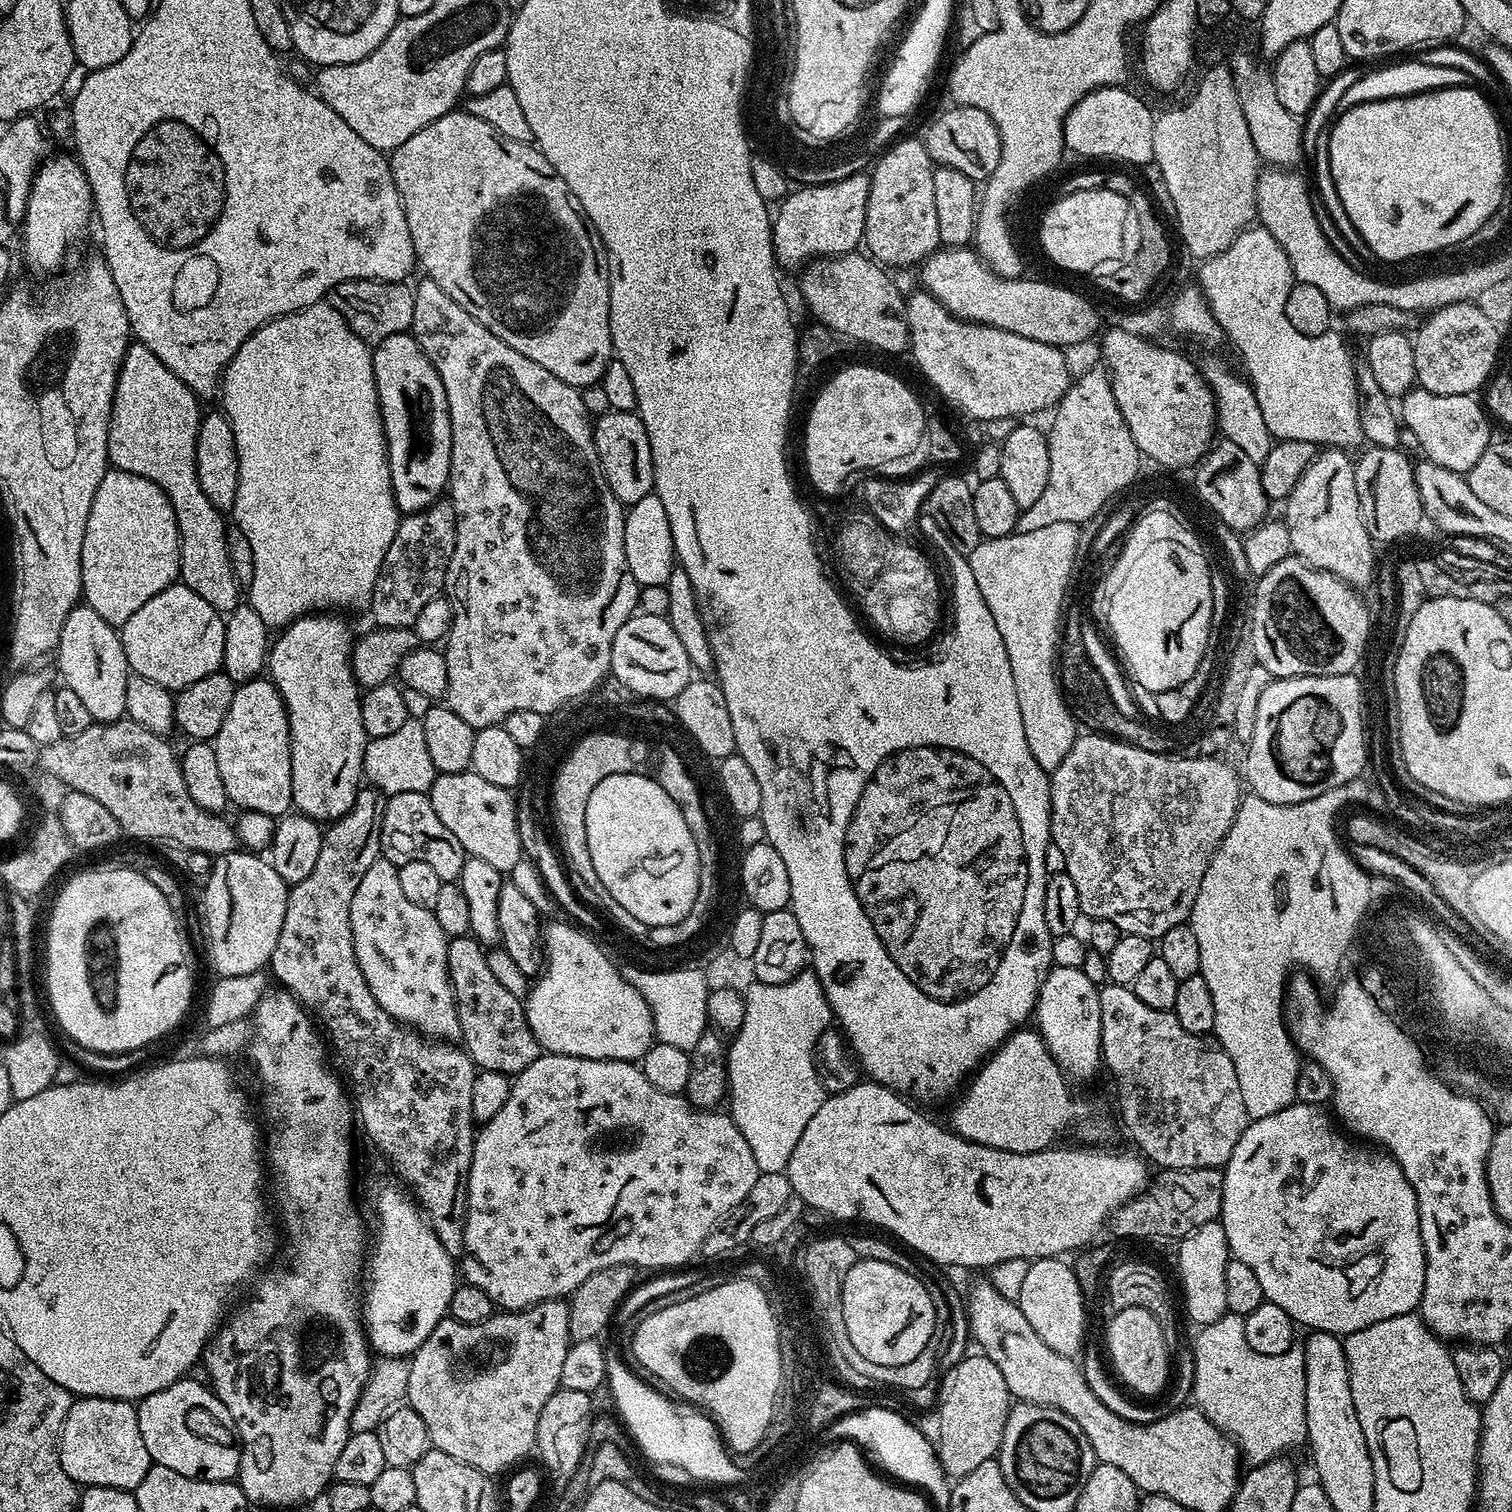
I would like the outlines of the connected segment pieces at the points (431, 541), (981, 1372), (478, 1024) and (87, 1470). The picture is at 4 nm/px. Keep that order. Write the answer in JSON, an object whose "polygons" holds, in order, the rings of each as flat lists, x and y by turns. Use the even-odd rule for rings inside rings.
{"polygons":[[[446,500,437,501,425,511,407,513,401,519,369,600,368,610,377,627,415,627,419,611,445,589,445,574,456,537,456,515]],[[965,1355,963,1360,953,1364,938,1384,940,1405,935,1405,934,1410,939,1417,941,1438,934,1447,944,1474,949,1478,970,1474,970,1470,982,1466,982,1462,993,1459,999,1453,1010,1407,1002,1370,998,1370,988,1356,972,1355]],[[469,934,449,939,448,976,452,980,452,989,456,995,462,1044,477,1069,494,1070,498,1074,506,1074,509,1078,514,1078,522,1070,526,1070,526,1066,530,1066,530,1062,534,1062,540,1057,542,1049,530,1030,521,997,510,994,510,990,505,990,494,979,490,966,486,966,486,951,475,936]],[[84,1396,81,1404,72,1409,71,1415,64,1421,60,1431,60,1461,62,1470,77,1486,110,1486,134,1490,142,1478,146,1478,146,1470,153,1463,146,1450,146,1442,142,1442,142,1430,138,1430,137,1405,131,1400,115,1400,114,1398,98,1398,97,1396]]]}

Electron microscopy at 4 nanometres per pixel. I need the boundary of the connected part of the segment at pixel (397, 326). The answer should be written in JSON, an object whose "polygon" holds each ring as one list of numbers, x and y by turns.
{"polygon":[[347,280,330,289,326,303,334,306,342,318,369,346,382,343,399,332,408,332,414,318,414,291,404,282,382,280]]}

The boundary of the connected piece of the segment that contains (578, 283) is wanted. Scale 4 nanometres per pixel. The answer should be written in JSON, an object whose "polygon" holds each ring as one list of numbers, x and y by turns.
{"polygon":[[453,110,442,118,430,122,414,138,402,142,390,153,390,163,394,182,398,186,398,194,404,203,406,222,410,226,410,238,414,242,416,259,419,267,425,268,427,279,438,282,458,306,462,306,482,326,486,326,495,336,502,338,506,346,518,350,518,354,526,354,530,362,538,362,550,374,554,374,562,382,578,389,585,389,592,385,599,385,607,366,614,359,612,339,610,338,610,286,608,273,602,267,601,257,598,255,598,244,584,219,583,212,568,194,566,182,554,170,554,166,542,155,540,149,532,144,514,142,506,138,490,122,482,122,482,118,474,118,467,110]]}

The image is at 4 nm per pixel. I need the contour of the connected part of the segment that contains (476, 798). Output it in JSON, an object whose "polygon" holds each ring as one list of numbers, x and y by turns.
{"polygon":[[469,770,437,775,430,795,434,814,442,818,442,826,458,838,468,856,490,862,502,874,511,873,512,867,522,859,522,849,516,821,517,801,509,789,494,786,494,782,486,782,486,778]]}

